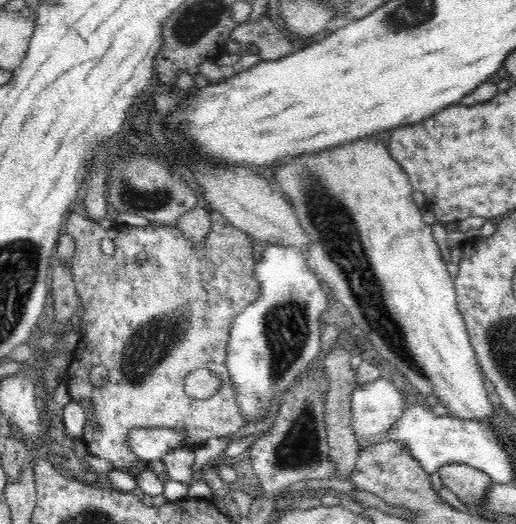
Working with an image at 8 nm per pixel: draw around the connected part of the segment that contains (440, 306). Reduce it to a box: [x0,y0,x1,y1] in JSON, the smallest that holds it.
[274,135,495,420]

